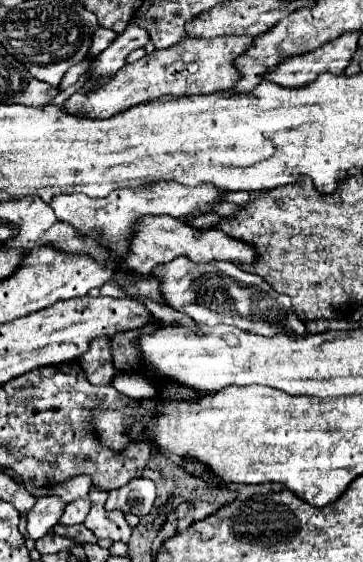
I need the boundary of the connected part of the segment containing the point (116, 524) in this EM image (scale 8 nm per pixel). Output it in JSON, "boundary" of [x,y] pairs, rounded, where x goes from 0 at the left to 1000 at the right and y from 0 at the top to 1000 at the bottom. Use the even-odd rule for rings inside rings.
{"boundary":[[[264,875],[264,879],[248,879],[248,883],[253,883],[253,904],[248,904],[248,911],[242,911],[237,925],[231,925],[231,936],[242,943],[253,943],[270,957],[303,957],[303,961],[353,964],[364,940],[353,936],[342,915],[287,904],[292,879]]]}

